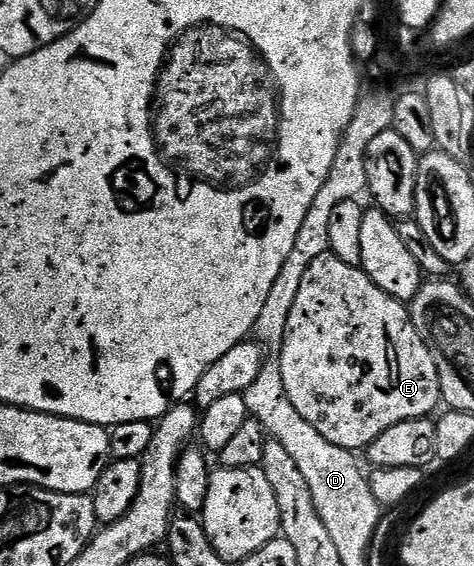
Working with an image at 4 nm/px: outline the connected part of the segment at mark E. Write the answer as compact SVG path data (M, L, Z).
M333 255L316 259L316 263L312 263L312 267L308 267L308 272L304 274L304 279L300 283L300 292L296 295L296 304L292 307L292 315L288 315L288 327L277 363L284 375L284 389L288 391L288 397L292 399L296 411L300 411L300 415L304 415L304 419L312 423L312 427L316 427L316 431L320 431L320 435L324 435L328 443L351 451L369 450L376 435L384 435L384 431L388 431L388 427L396 427L396 423L404 423L408 419L417 417L430 417L433 409L442 401L437 356L428 344L427 338L420 332L419 326L412 320L409 308L392 295L380 291L380 287L372 283L370 276L361 267L344 263Z

